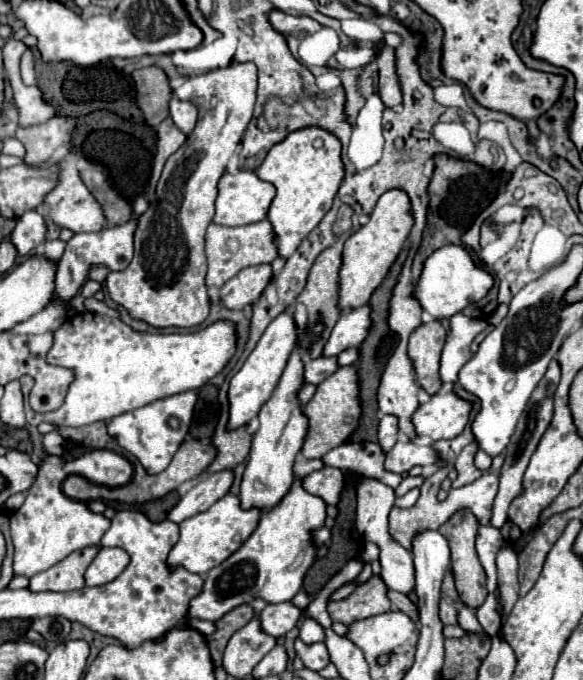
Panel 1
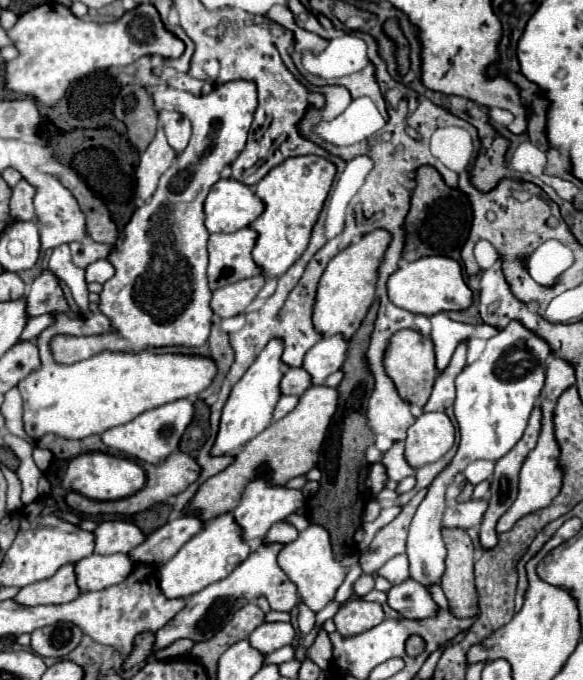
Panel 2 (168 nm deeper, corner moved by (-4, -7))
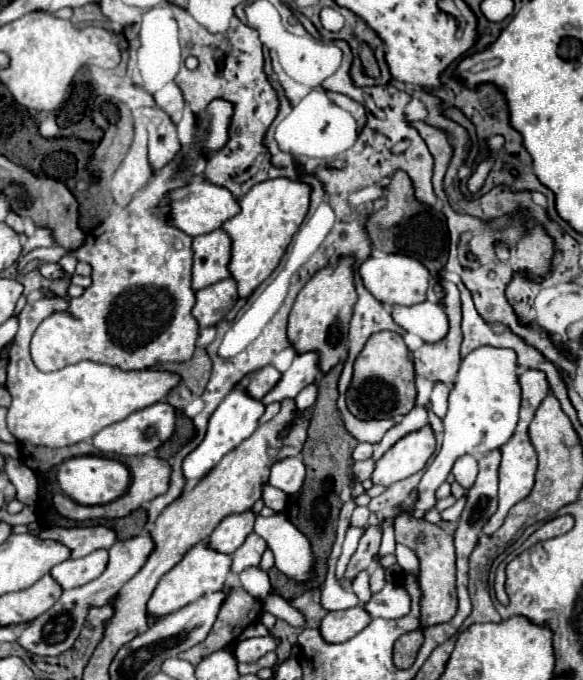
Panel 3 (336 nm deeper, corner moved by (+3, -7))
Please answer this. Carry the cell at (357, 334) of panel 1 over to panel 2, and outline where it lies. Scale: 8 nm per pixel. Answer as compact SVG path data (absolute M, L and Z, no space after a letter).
M323 336L303 358L301 368L311 378L311 386L319 386L327 380L329 374L337 372L347 356L349 344L343 344L339 336Z

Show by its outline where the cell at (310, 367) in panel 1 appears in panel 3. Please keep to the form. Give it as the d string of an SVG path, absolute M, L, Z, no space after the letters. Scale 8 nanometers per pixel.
M266 366L262 370L256 372L256 376L252 376L252 380L246 384L246 392L256 398L256 400L262 400L274 386L276 386L276 380L280 380L282 372L278 372L274 366Z

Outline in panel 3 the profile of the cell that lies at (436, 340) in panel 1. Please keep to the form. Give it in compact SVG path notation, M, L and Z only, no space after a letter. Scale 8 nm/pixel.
M376 332L366 342L364 350L356 358L354 378L348 390L348 408L358 418L394 418L408 414L416 404L416 384L412 372L412 360L408 360L408 346L398 332Z

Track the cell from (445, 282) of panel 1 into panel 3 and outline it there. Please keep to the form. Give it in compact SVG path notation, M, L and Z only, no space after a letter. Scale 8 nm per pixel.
M372 252L372 256L360 266L360 276L370 294L386 306L412 306L418 304L420 300L426 300L428 294L428 278L430 278L428 268L408 256Z

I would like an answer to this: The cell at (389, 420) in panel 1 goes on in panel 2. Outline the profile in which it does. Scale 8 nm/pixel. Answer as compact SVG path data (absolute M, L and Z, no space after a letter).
M375 462L375 464L371 466L369 478L367 478L367 486L371 488L371 492L379 492L379 490L385 488L385 480L387 480L387 476L385 476L385 472L383 472L383 466L381 466L379 462Z

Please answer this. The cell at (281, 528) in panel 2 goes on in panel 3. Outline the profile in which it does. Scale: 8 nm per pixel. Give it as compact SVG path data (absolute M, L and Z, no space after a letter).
M254 532L246 538L246 542L232 554L232 572L240 574L242 570L246 568L252 568L252 566L258 566L260 560L262 560L262 554L266 552L268 544L262 536L256 536Z

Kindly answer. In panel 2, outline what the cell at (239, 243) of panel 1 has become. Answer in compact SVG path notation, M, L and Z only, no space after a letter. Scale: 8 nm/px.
M241 228L233 234L211 234L207 244L209 288L217 290L243 278L257 276L261 268L251 258L253 246L255 232L251 232L251 228Z

